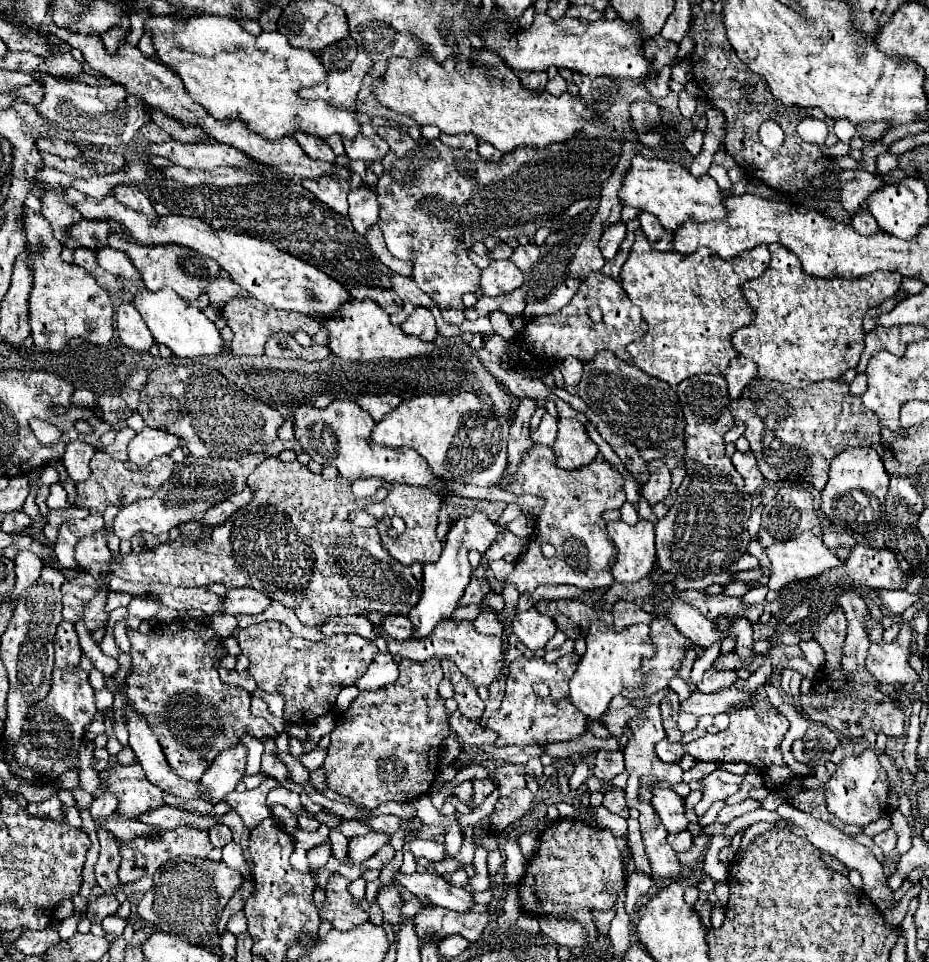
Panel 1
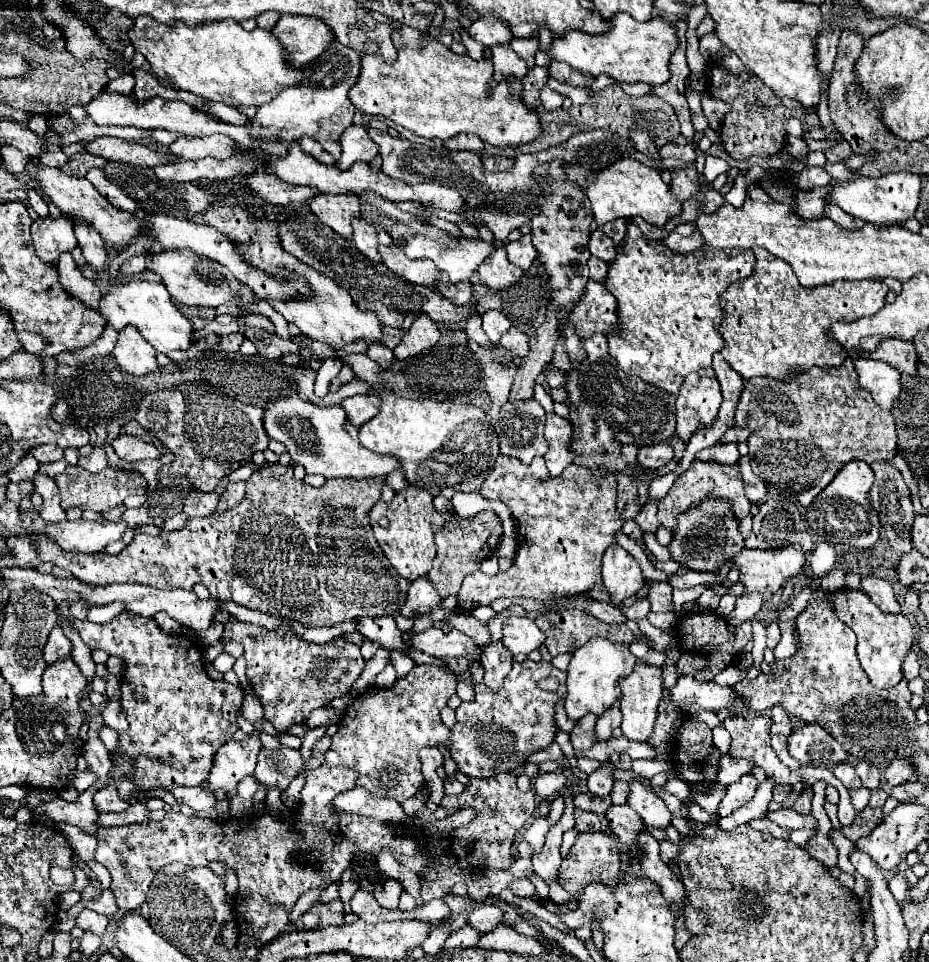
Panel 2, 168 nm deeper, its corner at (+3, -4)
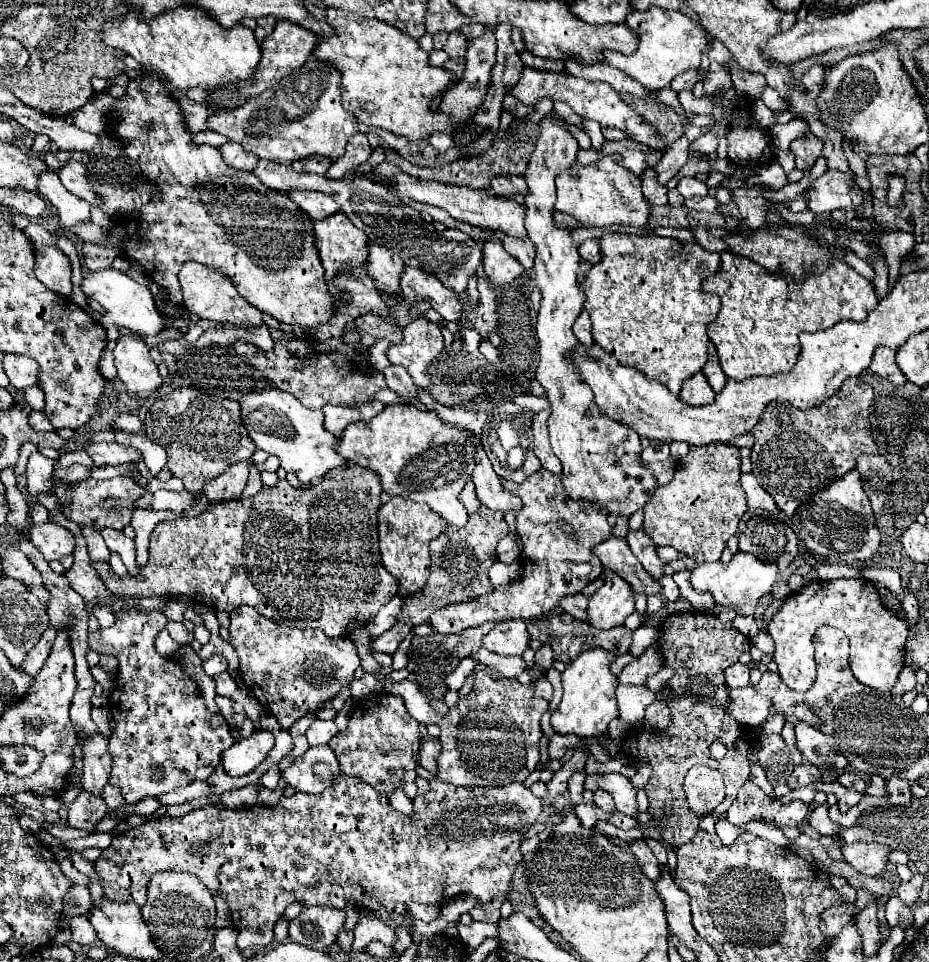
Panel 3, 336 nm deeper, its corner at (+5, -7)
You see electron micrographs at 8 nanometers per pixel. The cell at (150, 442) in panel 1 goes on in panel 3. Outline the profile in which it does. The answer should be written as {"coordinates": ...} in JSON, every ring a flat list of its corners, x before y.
{"coordinates":[[88,442,84,446,84,450,88,452,88,456,94,460,96,466,118,466,118,464,128,464,128,462,136,462,138,458,142,458,142,454,132,448,132,446,124,446,124,444,116,444,116,442]]}

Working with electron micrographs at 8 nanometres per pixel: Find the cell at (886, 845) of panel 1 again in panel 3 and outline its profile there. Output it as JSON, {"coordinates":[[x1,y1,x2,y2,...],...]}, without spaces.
{"coordinates":[[844,844,842,846,842,856,844,862,848,862,854,870,866,876,880,876,886,870,888,864,888,854,892,852,890,846,882,844]]}

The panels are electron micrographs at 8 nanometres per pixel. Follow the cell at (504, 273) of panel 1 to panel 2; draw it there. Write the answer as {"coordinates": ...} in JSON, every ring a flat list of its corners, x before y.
{"coordinates":[[496,249,480,267,478,267,478,279,486,283,492,291,504,291,510,285,514,285,522,277,522,269,512,265,506,259,504,249]]}

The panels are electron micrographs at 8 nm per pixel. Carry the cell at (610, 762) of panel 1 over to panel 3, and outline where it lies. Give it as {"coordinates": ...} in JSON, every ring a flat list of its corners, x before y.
{"coordinates":[[602,790,594,792,594,804,596,804,598,808,602,808,604,812,610,812,610,814,616,812,616,808,614,808,614,800,610,798,610,794,606,794,606,792,602,792]]}

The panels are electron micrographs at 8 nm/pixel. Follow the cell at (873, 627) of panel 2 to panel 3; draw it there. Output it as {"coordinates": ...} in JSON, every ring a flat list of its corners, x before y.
{"coordinates":[[840,578,840,580,814,580,808,586,800,588,798,592,792,592,786,596,784,604,780,610,772,616,768,622,768,632,774,640,774,662,778,664,778,674,782,682,796,690,796,692,806,692,816,679,816,663,814,660,813,638,816,634,816,628,820,626,832,626,842,630,848,640,850,640,850,670,858,682,862,682,868,688,874,690,890,690,904,666,904,654,906,654,906,636,908,628,906,622,902,622,898,616,894,616,884,604,882,598,876,590,876,586,870,580,862,578]]}

